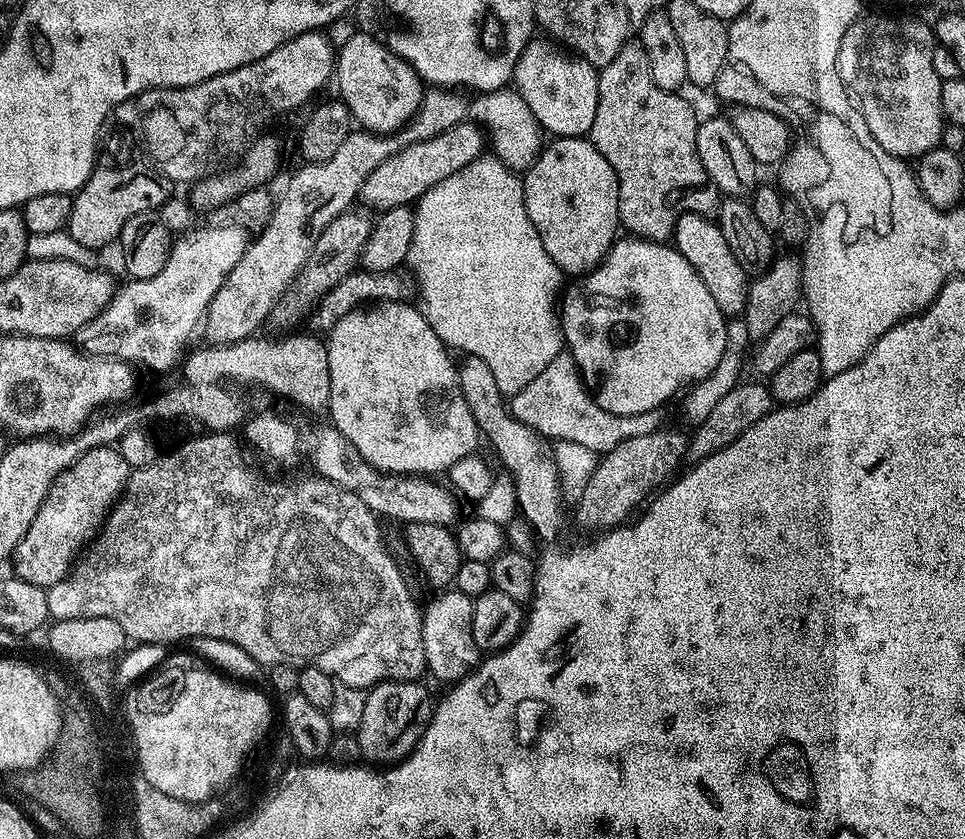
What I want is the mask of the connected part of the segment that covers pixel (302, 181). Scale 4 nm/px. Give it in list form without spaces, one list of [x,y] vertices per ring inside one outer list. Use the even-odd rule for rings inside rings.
[[[448,86],[429,87],[416,115],[399,132],[377,134],[353,130],[348,133],[346,142],[338,146],[338,151],[331,158],[326,158],[326,162],[304,162],[299,165],[301,168],[289,178],[284,193],[275,201],[267,217],[268,225],[261,230],[257,240],[255,237],[249,243],[246,254],[238,258],[238,266],[230,270],[226,282],[222,282],[218,294],[214,294],[210,302],[202,321],[202,332],[212,339],[209,341],[213,345],[233,344],[259,333],[256,331],[260,323],[263,325],[267,321],[281,293],[292,284],[306,258],[310,258],[310,250],[314,250],[318,234],[322,234],[334,218],[357,203],[362,182],[374,166],[382,166],[386,158],[414,142],[426,142],[426,138],[434,138],[469,119],[469,97],[459,94],[464,95]]]

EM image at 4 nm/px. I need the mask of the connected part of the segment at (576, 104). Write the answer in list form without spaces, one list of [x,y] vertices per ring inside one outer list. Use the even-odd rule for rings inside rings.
[[[533,38],[528,45],[520,51],[520,57],[516,59],[516,69],[512,75],[511,83],[515,92],[520,95],[522,102],[530,106],[530,114],[540,123],[545,133],[553,132],[553,137],[582,136],[587,137],[594,126],[594,113],[598,110],[598,82],[600,73],[590,62],[586,62],[581,56],[557,46],[551,39]]]

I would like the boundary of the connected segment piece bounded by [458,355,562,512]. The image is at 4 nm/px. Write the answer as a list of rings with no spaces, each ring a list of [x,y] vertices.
[[[465,355],[463,359],[458,364],[461,392],[479,431],[491,440],[499,463],[512,476],[517,487],[519,507],[524,512],[552,511],[556,506],[556,497],[560,498],[562,494],[553,453],[534,430],[512,417],[511,411],[506,407],[506,397],[498,390],[498,382],[494,382],[490,366],[486,366],[486,362],[482,362],[482,358],[477,356]]]

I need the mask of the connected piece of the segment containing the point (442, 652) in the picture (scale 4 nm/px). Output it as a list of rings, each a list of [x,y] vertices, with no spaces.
[[[444,590],[437,600],[432,600],[423,609],[422,646],[427,675],[451,686],[464,679],[479,665],[482,653],[474,642],[472,619],[474,618],[473,597],[455,590]]]

